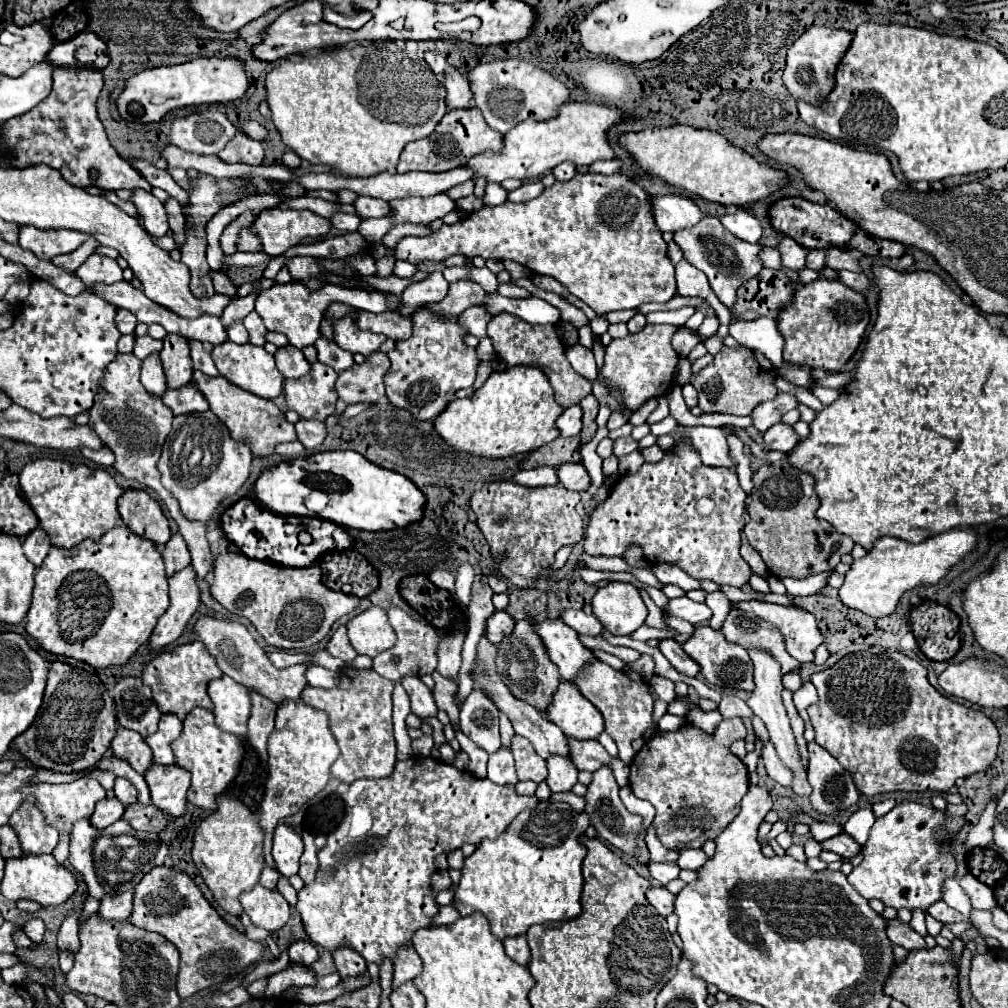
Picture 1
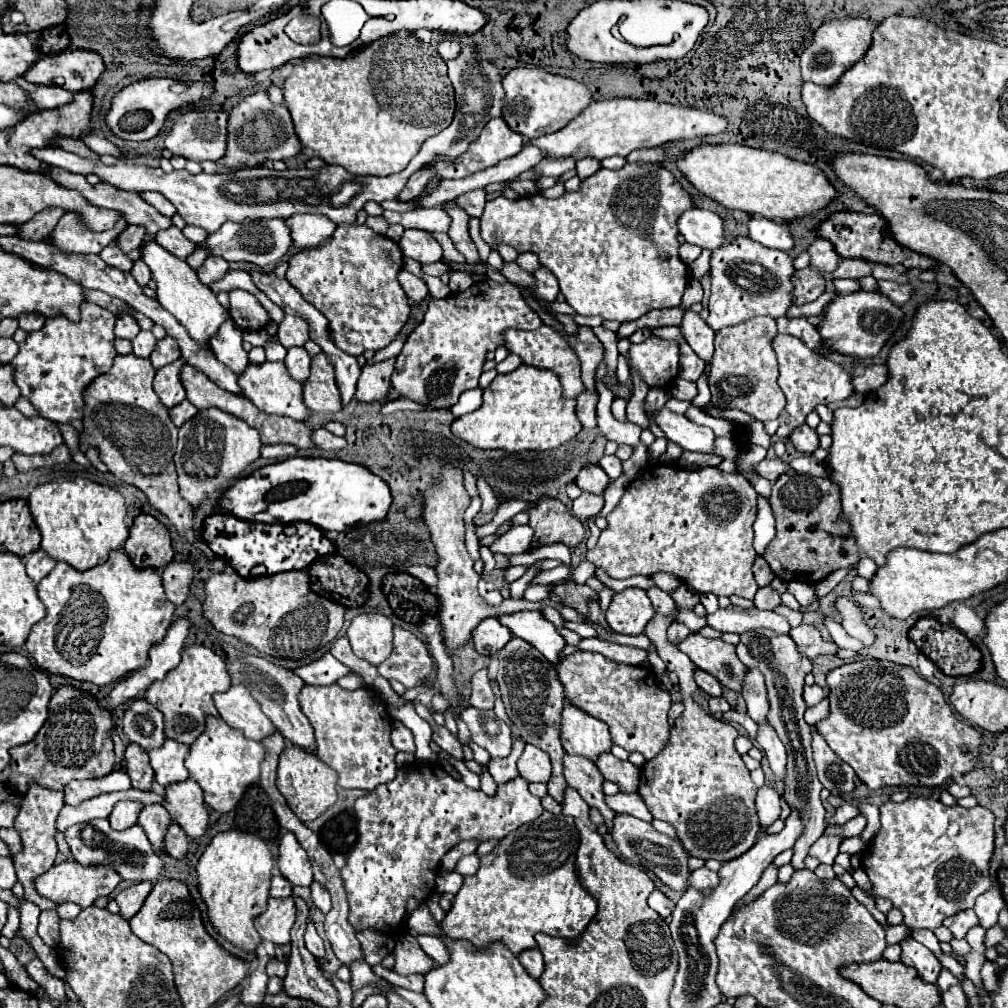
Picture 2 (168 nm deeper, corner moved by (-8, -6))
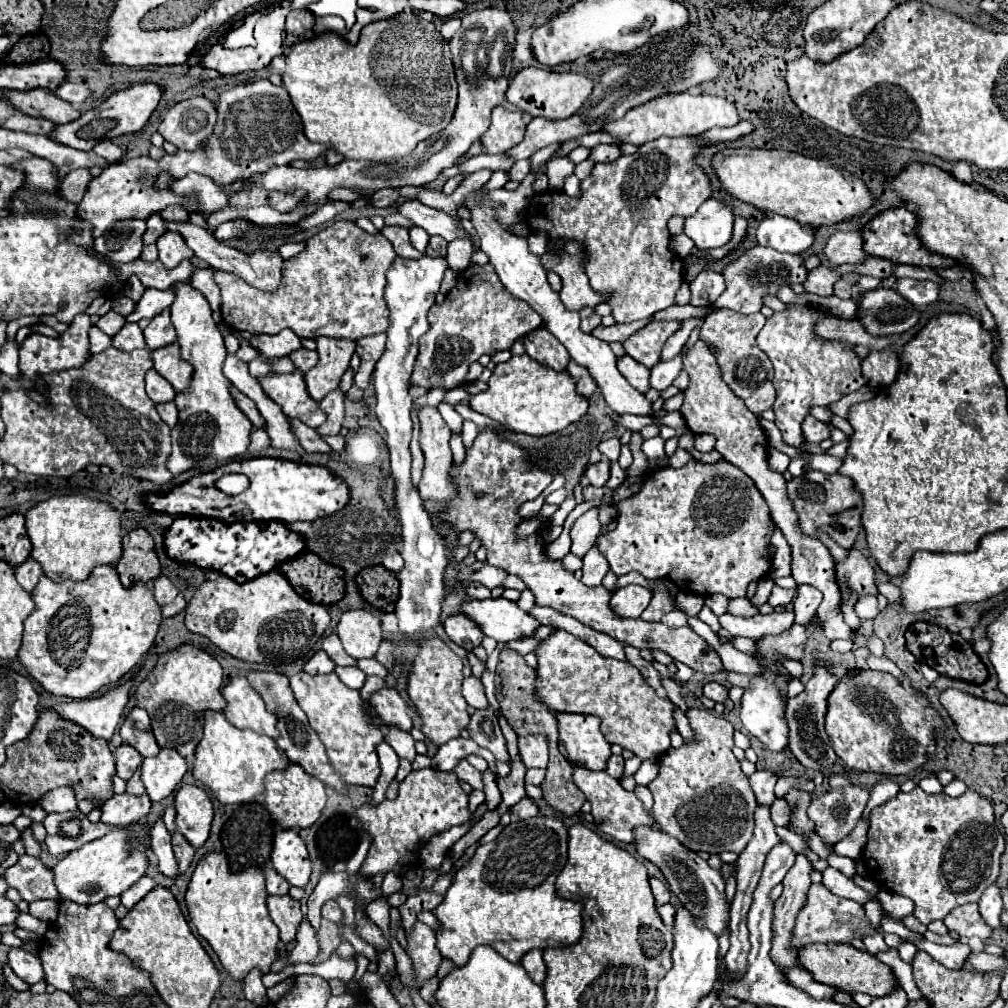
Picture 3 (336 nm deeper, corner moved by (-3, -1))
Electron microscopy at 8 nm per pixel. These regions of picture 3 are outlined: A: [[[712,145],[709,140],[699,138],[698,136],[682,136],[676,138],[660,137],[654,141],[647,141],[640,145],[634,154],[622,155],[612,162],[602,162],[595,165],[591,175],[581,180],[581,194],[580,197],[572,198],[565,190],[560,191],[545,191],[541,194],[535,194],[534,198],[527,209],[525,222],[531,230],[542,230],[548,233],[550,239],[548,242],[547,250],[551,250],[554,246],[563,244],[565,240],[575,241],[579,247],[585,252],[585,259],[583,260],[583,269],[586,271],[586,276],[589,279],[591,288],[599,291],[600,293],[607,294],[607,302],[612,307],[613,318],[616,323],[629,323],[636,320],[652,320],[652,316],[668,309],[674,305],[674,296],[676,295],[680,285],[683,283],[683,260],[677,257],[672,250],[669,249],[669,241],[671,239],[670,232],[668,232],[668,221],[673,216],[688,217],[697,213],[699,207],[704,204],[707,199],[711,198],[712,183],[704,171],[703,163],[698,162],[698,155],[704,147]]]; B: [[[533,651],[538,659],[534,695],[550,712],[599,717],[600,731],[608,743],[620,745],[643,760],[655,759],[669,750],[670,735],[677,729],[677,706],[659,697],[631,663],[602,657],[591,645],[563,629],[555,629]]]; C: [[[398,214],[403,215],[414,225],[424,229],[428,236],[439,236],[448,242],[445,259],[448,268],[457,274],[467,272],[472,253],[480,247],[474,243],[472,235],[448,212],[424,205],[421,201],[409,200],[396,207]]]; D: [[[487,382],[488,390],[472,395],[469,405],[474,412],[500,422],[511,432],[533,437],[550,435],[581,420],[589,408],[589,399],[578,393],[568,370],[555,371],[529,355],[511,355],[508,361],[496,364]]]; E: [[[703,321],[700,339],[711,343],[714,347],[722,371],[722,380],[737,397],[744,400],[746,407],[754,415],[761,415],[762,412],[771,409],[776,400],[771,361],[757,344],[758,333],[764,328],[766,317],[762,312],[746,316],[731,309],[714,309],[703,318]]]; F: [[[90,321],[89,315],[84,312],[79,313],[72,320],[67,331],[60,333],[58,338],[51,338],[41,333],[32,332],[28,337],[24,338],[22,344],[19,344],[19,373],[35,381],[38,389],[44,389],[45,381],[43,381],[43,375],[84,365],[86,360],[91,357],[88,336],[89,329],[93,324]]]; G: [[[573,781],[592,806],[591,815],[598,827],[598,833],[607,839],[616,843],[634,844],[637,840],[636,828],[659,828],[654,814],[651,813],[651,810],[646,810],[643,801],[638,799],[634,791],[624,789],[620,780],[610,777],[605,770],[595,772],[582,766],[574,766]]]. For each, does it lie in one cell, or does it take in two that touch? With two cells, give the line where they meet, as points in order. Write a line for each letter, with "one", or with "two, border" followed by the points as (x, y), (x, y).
A: one
B: one
C: two, border (448, 242), (464, 236), (471, 242), (471, 248), (474, 251)
D: one
E: one
F: one
G: one

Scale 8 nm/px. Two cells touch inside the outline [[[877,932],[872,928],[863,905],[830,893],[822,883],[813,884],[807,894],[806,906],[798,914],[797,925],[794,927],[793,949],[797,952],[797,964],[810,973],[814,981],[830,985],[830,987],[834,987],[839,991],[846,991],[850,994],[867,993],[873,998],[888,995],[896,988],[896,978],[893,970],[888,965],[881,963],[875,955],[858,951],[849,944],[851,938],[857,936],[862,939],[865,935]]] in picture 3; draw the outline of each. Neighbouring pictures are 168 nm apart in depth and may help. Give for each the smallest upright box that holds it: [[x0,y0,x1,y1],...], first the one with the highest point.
[[793,883,877,952],[797,943,896,998]]

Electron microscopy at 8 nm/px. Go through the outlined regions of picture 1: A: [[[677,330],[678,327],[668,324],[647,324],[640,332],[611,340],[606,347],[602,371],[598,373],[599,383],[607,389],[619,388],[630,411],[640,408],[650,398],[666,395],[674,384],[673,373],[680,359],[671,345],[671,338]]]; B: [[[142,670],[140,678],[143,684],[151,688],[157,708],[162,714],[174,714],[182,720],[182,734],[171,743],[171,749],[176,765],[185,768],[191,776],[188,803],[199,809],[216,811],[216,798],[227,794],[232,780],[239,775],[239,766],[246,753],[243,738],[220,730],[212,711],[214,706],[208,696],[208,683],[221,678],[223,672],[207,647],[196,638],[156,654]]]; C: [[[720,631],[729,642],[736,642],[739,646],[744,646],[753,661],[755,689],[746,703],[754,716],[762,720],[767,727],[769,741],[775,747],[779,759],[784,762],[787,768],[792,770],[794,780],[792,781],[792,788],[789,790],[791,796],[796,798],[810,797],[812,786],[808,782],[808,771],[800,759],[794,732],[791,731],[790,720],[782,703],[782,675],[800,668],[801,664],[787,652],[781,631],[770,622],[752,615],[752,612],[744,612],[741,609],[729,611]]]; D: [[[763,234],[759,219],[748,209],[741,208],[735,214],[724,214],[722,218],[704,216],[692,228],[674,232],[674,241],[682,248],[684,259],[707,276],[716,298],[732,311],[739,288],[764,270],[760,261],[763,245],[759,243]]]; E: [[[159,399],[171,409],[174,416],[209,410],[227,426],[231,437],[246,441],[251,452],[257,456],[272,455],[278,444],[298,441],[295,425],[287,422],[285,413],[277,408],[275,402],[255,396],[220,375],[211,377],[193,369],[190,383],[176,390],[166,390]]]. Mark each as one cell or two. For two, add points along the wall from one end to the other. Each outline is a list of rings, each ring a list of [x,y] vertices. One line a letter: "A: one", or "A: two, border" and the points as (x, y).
A: one
B: two, border (211, 711), (205, 707), (197, 706), (183, 721)
C: two, border (748, 651), (758, 648), (768, 652), (780, 666), (782, 674)
D: two, border (720, 218), (721, 223), (739, 239), (758, 243)
E: two, border (189, 383), (204, 397), (209, 409)

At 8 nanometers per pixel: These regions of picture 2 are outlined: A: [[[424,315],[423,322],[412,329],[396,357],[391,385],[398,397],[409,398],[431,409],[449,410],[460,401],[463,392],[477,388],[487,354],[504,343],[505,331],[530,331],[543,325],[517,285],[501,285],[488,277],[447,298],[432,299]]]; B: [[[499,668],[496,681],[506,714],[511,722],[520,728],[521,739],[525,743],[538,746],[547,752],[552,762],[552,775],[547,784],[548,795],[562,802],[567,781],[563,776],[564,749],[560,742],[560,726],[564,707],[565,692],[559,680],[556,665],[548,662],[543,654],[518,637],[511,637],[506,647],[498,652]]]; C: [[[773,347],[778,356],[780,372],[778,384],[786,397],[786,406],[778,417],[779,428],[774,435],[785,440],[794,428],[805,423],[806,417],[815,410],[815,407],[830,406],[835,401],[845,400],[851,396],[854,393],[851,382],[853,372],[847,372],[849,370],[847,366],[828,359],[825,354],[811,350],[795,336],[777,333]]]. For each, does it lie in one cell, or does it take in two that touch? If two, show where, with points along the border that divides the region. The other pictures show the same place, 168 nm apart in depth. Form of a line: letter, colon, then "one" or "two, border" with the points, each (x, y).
A: one
B: one
C: one

